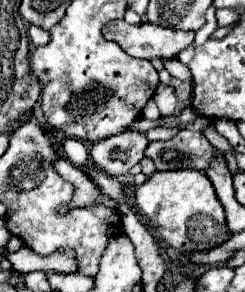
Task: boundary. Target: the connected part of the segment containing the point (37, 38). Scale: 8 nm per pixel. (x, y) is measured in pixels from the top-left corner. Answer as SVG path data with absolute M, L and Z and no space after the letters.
M30 25L30 29L28 29L28 37L30 37L32 45L48 43L48 33L44 29L40 29L40 27L34 27L34 25Z

